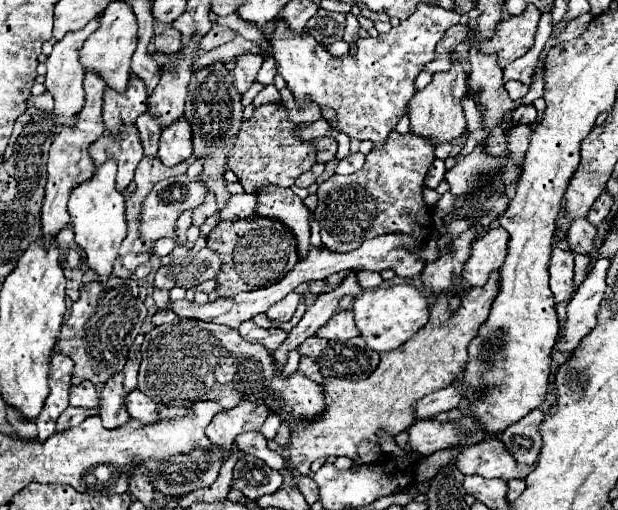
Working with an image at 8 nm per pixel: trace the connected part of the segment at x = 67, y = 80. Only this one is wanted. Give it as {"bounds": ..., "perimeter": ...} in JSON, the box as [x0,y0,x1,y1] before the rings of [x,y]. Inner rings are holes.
{"bounds":[44,18,100,126],"perimeter":[[[100,18],[88,22],[86,28],[78,30],[78,32],[66,34],[60,42],[54,44],[54,50],[52,50],[52,54],[48,56],[48,60],[46,60],[48,72],[46,72],[46,82],[44,82],[44,86],[46,86],[46,90],[54,96],[54,110],[52,110],[52,114],[54,114],[54,120],[56,120],[58,126],[74,126],[74,124],[76,124],[76,116],[78,116],[80,108],[84,106],[84,88],[82,88],[84,70],[80,68],[78,54],[80,54],[80,48],[82,48],[82,44],[84,44],[84,40],[100,26],[98,22],[100,22]]]}

